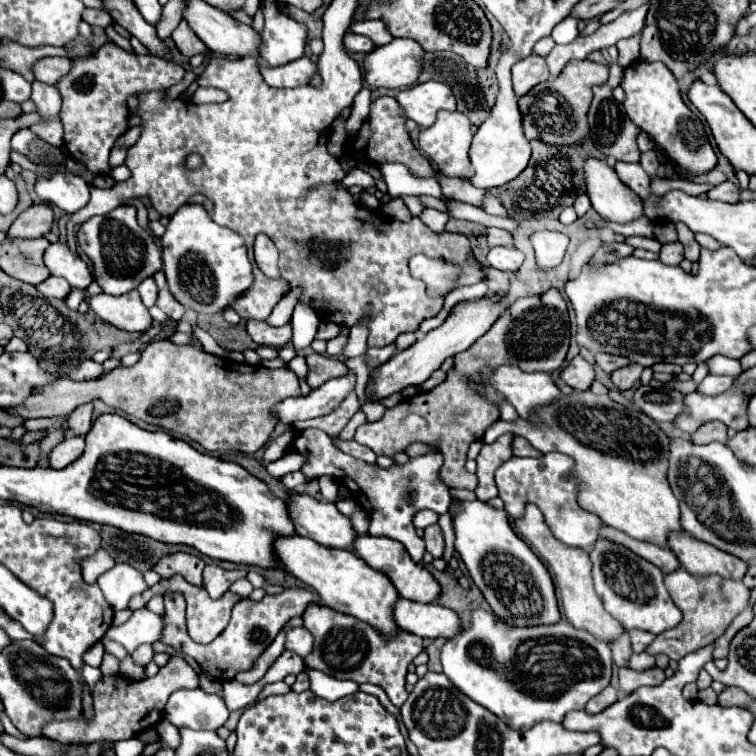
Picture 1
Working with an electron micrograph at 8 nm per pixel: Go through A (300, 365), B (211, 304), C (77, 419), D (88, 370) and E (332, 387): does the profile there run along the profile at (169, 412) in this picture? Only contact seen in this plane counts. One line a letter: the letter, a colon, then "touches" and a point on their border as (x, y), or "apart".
A: touches (294, 373)
B: apart
C: touches (78, 406)
D: touches (84, 380)
E: touches (278, 402)

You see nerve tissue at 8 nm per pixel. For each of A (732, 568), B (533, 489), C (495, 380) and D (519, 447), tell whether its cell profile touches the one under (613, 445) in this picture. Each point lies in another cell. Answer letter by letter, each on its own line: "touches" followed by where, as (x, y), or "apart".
A: touches (669, 533)
B: touches (576, 483)
C: touches (538, 406)
D: touches (530, 443)

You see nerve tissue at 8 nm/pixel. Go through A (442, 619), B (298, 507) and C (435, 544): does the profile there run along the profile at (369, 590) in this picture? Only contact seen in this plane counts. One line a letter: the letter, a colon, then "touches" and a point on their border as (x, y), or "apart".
A: touches (391, 613)
B: touches (321, 543)
C: apart

